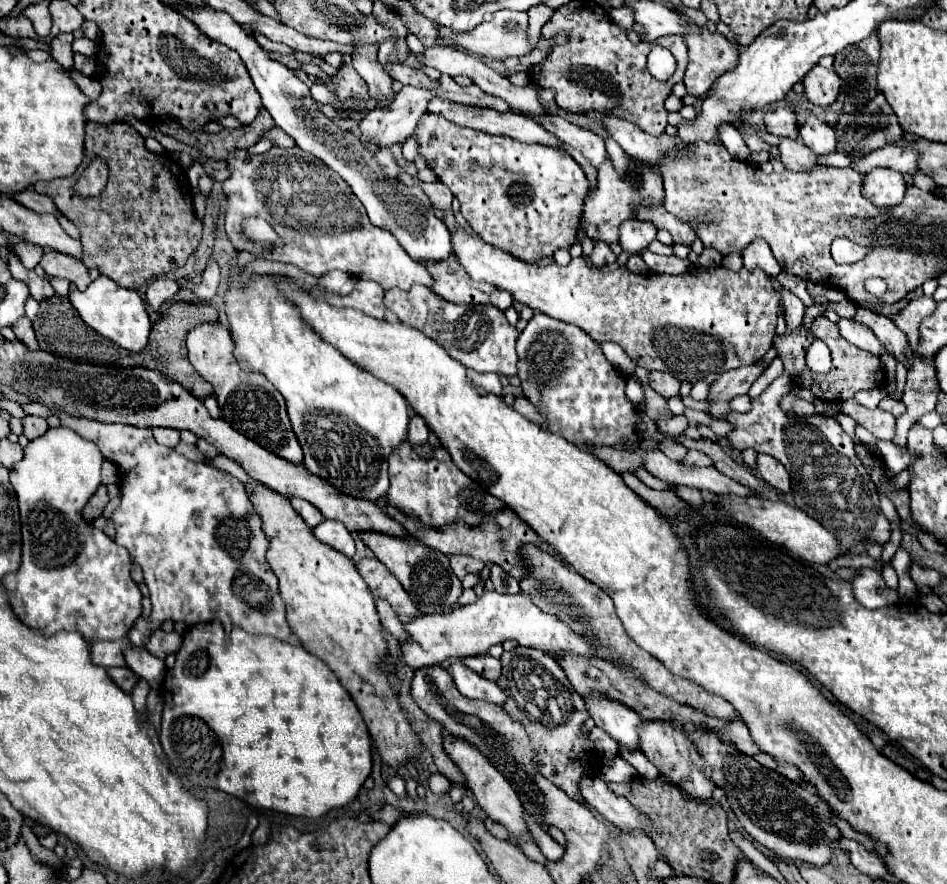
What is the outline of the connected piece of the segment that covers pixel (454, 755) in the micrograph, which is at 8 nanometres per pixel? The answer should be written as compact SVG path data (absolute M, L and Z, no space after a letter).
M444 740L442 742L444 746L444 752L450 756L450 760L458 766L458 770L462 772L464 780L466 780L466 786L468 790L474 794L476 802L482 806L482 810L496 822L504 824L510 832L510 840L516 844L516 836L520 834L528 834L528 826L522 818L524 814L524 808L514 792L514 788L508 784L508 780L494 768L494 764L486 758L486 756L480 756L480 752L476 752L476 748L472 748L472 744L464 744L464 740Z

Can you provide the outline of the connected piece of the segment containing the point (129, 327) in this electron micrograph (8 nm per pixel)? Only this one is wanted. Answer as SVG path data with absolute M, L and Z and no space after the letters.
M100 274L84 292L80 292L72 284L68 298L70 298L72 306L78 310L80 318L92 330L96 330L100 336L116 342L120 348L126 348L130 352L140 352L146 346L152 324L150 324L150 318L146 312L146 304L136 290L120 288L112 278Z

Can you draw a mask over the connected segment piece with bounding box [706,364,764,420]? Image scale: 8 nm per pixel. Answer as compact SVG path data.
M750 364L750 366L742 366L742 368L720 374L718 380L710 384L710 394L706 398L710 406L708 406L706 414L712 420L726 420L728 412L732 412L730 400L740 394L748 394L752 382L762 372L764 372L764 368L760 364Z

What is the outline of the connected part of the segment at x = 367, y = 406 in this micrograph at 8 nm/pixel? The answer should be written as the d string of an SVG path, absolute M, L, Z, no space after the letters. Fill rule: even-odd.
M232 258L230 262L230 288L226 290L226 296L224 296L224 302L226 302L226 316L228 316L228 322L230 322L230 334L232 334L232 340L234 340L234 356L240 364L242 370L256 370L256 372L262 372L284 396L286 400L286 408L288 408L288 416L290 416L290 422L292 422L292 428L294 428L294 434L304 450L304 466L320 476L322 480L326 480L330 486L334 486L336 490L340 490L342 494L348 494L348 496L354 496L354 498L364 498L364 500L378 500L380 496L384 496L388 492L388 454L398 448L404 438L406 438L406 428L408 428L408 422L410 422L410 414L408 414L408 404L406 404L406 398L394 390L390 384L386 384L384 380L376 378L374 374L366 372L364 368L352 364L336 346L324 342L306 322L304 318L300 316L300 310L278 290L278 278L282 276L274 276L274 274L256 274L252 272L248 282L242 286L240 284L240 276L246 272L246 266L240 264L238 258Z

